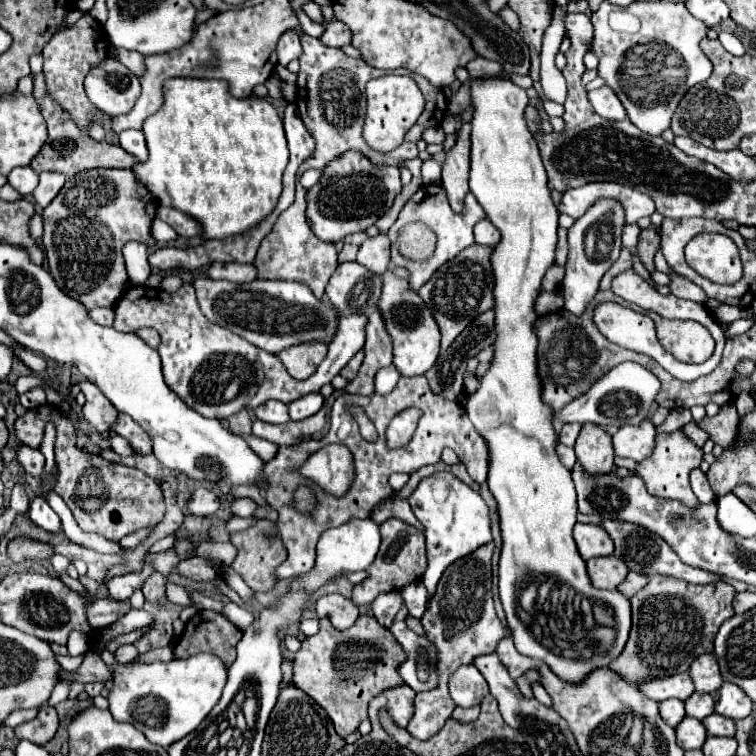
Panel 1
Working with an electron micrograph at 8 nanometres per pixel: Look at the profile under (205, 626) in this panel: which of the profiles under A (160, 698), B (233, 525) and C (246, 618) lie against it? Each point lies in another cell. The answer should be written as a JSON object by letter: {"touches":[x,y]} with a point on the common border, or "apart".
{"A":{"touches":[204,652]},"B":"apart","C":{"touches":[231,621]}}

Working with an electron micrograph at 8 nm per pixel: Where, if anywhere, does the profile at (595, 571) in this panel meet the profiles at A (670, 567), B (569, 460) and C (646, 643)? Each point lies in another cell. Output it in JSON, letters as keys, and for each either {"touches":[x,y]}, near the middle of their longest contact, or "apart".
{"A":{"touches":[622,560]},"B":"apart","C":"apart"}

